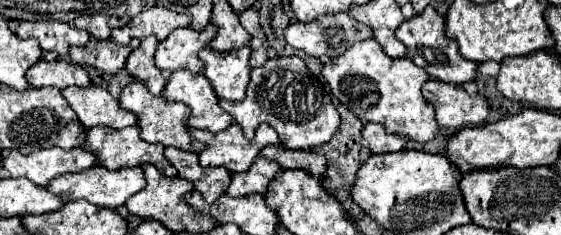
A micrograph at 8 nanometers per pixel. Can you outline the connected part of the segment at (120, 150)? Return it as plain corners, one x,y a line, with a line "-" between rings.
107,126
89,128
89,130
85,130
85,144
83,146
85,146
85,150
93,152
97,156
97,164
107,168
107,170
153,164
161,174
165,174
169,178
177,176
177,170
163,156
163,146
161,144
149,144
149,142
141,140
137,126
129,126
129,128
123,128
123,130
115,130
115,128
107,128

